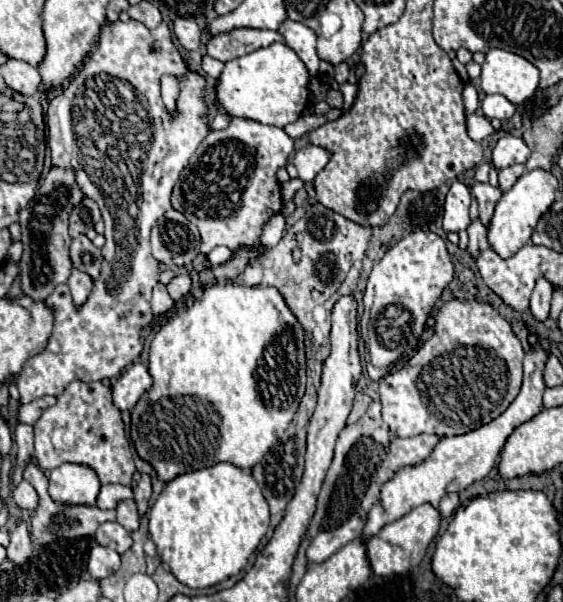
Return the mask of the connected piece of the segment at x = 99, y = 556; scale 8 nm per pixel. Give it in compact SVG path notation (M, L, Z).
M103 545L93 547L93 551L89 555L89 565L87 565L93 579L105 579L105 577L113 575L119 567L121 567L121 557L115 549L103 547Z

